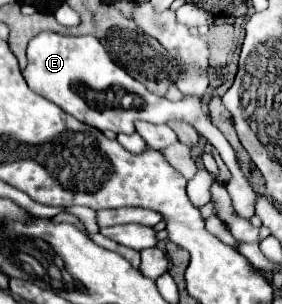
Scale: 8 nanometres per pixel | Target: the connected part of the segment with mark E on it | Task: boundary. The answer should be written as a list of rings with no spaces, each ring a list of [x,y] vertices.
[[[52,31],[38,33],[28,43],[28,65],[22,71],[22,75],[28,83],[28,87],[32,91],[36,91],[40,97],[56,103],[62,111],[70,113],[72,117],[76,117],[100,131],[110,129],[114,133],[134,133],[136,121],[148,121],[154,125],[168,123],[172,119],[188,121],[200,135],[204,135],[216,147],[222,161],[226,163],[226,167],[232,175],[230,181],[226,183],[226,189],[232,195],[236,215],[240,215],[244,219],[250,219],[254,215],[256,193],[250,187],[244,173],[240,171],[240,165],[236,161],[236,151],[202,111],[200,99],[184,97],[178,103],[170,103],[168,99],[150,93],[142,83],[138,83],[124,69],[120,69],[110,59],[104,45],[92,35],[76,37],[76,35],[60,35],[60,33],[52,33]]]

